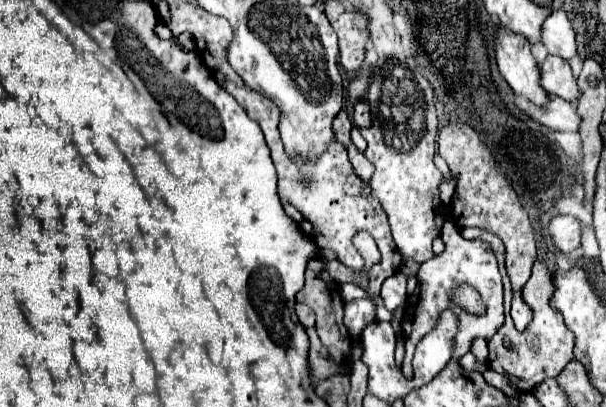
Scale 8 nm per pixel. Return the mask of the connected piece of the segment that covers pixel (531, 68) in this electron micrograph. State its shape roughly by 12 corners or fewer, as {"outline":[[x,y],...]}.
{"outline":[[505,27],[493,39],[499,73],[513,93],[545,105],[529,41]]}

